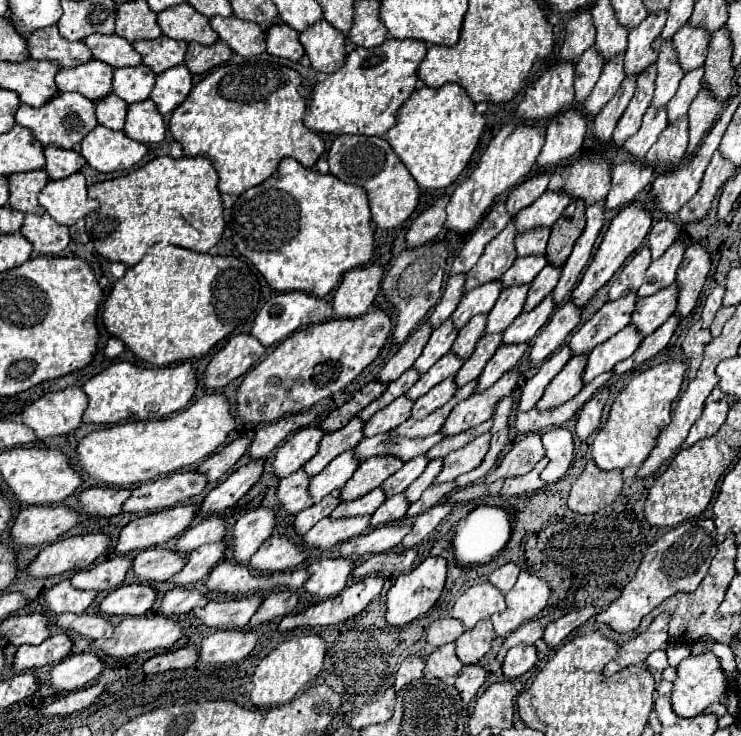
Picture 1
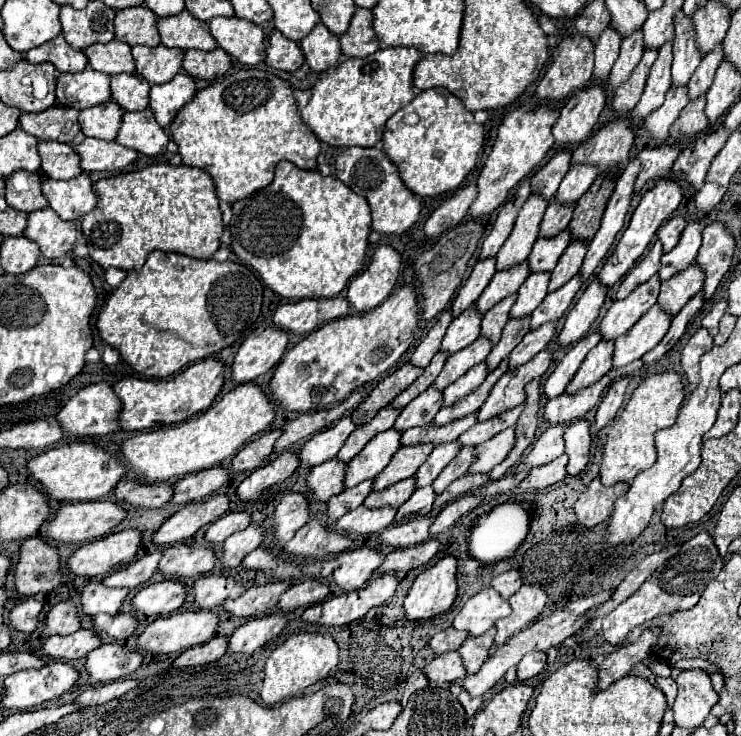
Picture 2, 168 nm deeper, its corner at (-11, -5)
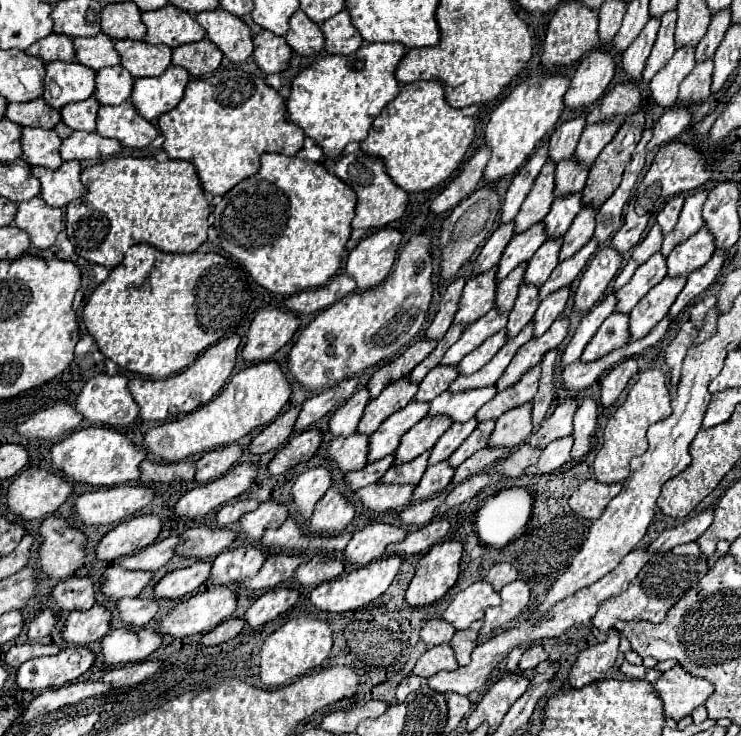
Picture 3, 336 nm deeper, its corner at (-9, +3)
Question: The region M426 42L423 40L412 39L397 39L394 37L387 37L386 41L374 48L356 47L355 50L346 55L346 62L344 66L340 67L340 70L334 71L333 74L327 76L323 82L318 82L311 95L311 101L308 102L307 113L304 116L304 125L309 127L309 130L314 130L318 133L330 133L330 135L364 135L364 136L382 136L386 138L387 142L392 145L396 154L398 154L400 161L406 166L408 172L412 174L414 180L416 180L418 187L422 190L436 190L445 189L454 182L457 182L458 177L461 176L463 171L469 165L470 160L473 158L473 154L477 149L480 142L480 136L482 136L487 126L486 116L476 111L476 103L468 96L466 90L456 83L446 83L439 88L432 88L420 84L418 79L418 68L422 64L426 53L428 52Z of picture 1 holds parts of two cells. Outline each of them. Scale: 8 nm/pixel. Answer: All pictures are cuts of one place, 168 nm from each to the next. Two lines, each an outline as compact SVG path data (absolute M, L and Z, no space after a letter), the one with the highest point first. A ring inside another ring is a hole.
M387 37L386 41L374 48L356 47L346 55L346 62L340 70L334 71L323 82L318 82L308 102L307 113L304 116L304 125L309 130L330 135L364 135L382 136L390 128L396 126L397 115L404 103L412 97L417 87L420 86L418 68L428 52L426 42L423 40L397 39Z
M446 83L439 88L432 88L420 84L412 93L412 97L401 106L397 115L396 126L390 128L384 135L387 142L392 145L400 161L406 166L408 172L416 180L422 190L445 189L454 182L469 165L487 126L486 116L476 111L476 103L468 96L466 90L456 83Z

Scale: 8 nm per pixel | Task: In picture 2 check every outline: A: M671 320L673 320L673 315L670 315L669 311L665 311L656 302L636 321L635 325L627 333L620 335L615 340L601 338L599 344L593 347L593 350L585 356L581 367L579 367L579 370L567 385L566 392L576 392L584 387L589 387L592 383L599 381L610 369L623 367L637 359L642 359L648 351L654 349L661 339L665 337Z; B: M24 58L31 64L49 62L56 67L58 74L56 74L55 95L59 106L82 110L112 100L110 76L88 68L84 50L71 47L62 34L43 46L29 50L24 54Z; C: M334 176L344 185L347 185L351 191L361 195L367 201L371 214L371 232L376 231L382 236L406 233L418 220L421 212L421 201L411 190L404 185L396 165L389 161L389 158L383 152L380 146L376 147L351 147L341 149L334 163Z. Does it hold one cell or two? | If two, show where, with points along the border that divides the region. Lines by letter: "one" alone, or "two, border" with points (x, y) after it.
A: two, border (614, 340), (612, 352), (613, 367)
B: two, border (87, 68), (78, 72), (58, 72)
C: one

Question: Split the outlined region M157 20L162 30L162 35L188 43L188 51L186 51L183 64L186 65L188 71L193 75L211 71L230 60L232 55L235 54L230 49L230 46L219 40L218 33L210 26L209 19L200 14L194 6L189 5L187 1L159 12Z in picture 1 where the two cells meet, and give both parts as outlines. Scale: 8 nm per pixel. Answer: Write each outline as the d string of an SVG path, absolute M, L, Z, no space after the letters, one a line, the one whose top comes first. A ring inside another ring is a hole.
M187 1L159 12L157 20L162 35L174 40L205 46L219 40L218 33L210 26L209 19Z
M222 40L205 46L198 43L188 43L188 51L184 63L191 74L202 74L224 64L232 58L235 52Z

